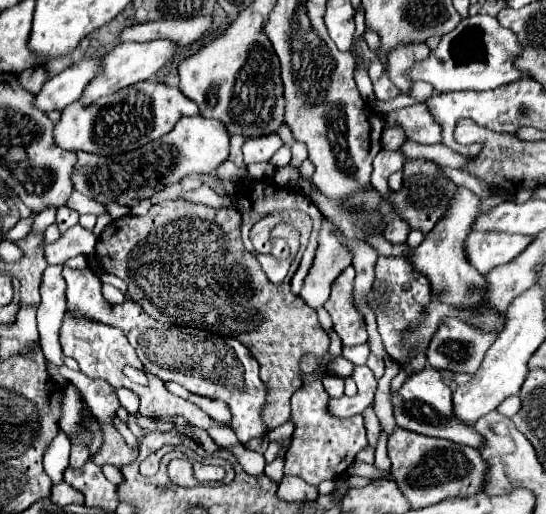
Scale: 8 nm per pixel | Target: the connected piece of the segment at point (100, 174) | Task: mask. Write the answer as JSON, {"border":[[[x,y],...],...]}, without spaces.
{"border":[[[191,116],[181,118],[169,134],[155,142],[149,142],[139,150],[115,158],[105,158],[87,152],[77,152],[77,156],[79,160],[73,172],[75,190],[101,204],[117,202],[121,206],[131,206],[131,202],[151,198],[167,184],[177,184],[185,176],[213,174],[217,166],[221,166],[229,156],[229,134],[217,120]]]}

